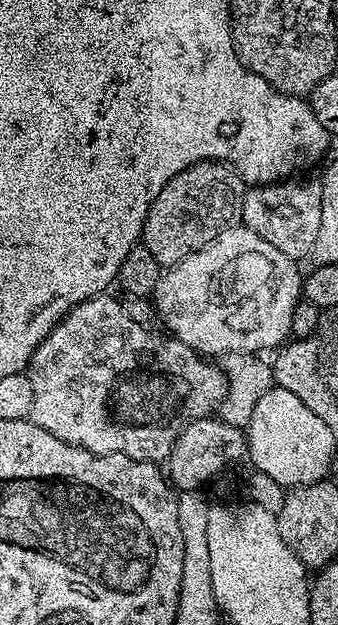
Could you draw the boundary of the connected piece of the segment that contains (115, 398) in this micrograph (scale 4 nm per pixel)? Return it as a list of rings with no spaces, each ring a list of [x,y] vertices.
[[[109,295],[92,296],[79,302],[53,327],[51,334],[47,334],[47,338],[43,338],[43,342],[39,342],[39,346],[33,351],[33,356],[29,360],[27,375],[31,378],[31,390],[35,390],[35,398],[31,398],[31,410],[28,419],[32,420],[35,426],[47,430],[47,434],[55,434],[63,442],[76,444],[77,447],[85,448],[88,452],[95,452],[98,456],[118,452],[124,456],[130,456],[132,460],[168,461],[173,443],[177,441],[177,433],[181,431],[182,427],[191,420],[199,420],[218,411],[221,400],[228,392],[228,380],[222,369],[212,359],[202,356],[191,346],[173,339],[168,334],[160,336],[159,333],[152,332],[152,327],[127,318],[124,303]]]

